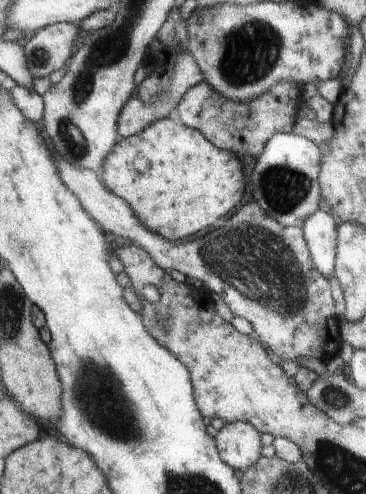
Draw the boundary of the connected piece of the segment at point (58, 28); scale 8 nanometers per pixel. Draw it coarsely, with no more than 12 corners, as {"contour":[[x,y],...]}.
{"contour":[[50,24],[23,43],[27,68],[48,77],[70,61],[79,30]]}

